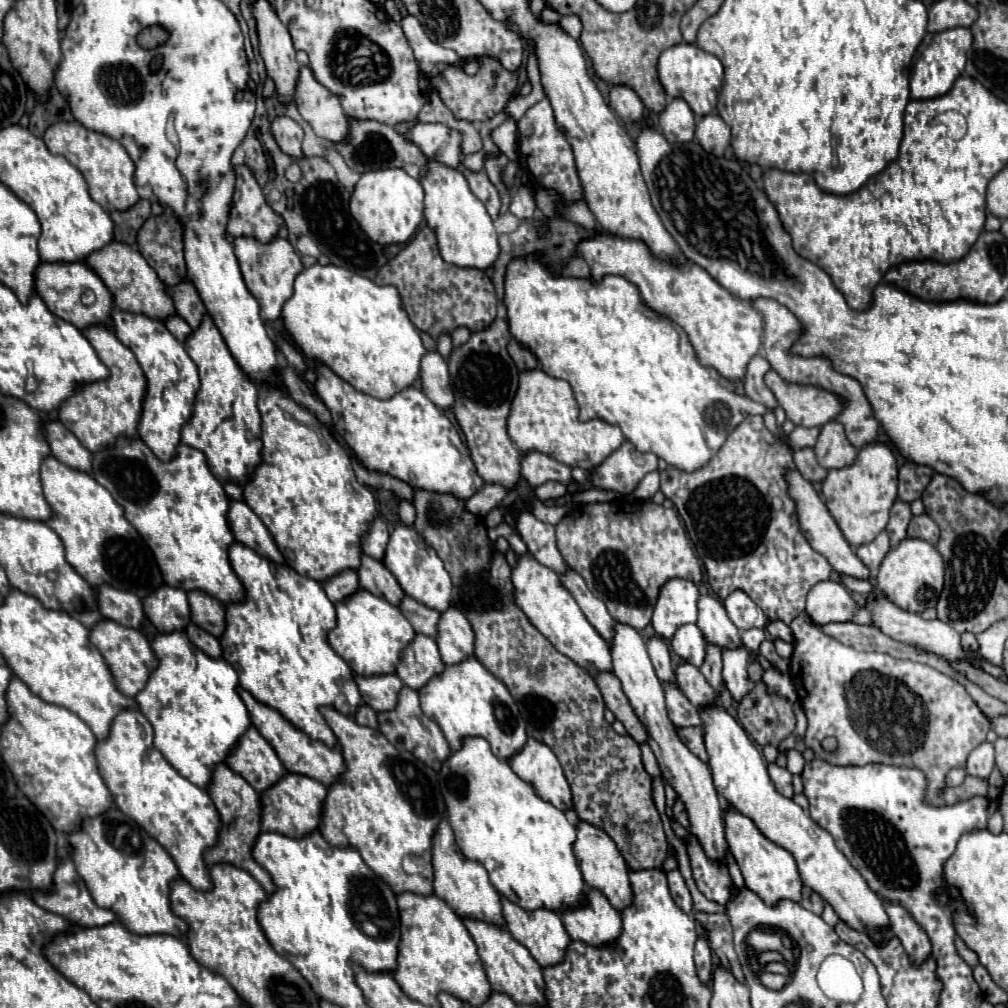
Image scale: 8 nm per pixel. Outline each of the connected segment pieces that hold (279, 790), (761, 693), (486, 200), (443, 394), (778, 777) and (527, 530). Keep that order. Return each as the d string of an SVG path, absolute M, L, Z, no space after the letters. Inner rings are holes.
M287 774L273 788L261 794L261 802L263 802L261 830L277 832L287 838L305 838L319 830L325 798L327 798L327 788L317 780L301 774Z
M757 682L755 688L739 702L739 708L737 708L737 718L741 722L741 726L745 728L745 732L749 736L753 736L753 740L761 746L779 746L795 728L795 714L793 714L793 708L791 704L781 698L781 696L769 696L765 692L765 684L763 682Z
M459 164L457 170L461 170L461 174L467 178L471 192L485 204L489 216L491 216L493 220L497 220L497 218L499 218L499 208L501 208L501 198L499 198L497 188L489 182L485 170L481 170L481 172L471 172L471 170L467 170L463 164Z
M427 352L421 362L423 392L439 410L451 410L455 404L447 362L439 352Z
M769 764L769 776L771 776L775 788L777 788L783 796L793 798L793 784L791 784L791 782L793 782L793 776L789 774L787 768L779 768L777 764Z
M521 512L517 518L517 532L525 540L529 552L547 568L565 574L569 566L565 564L561 552L555 546L555 526L537 520L531 512Z

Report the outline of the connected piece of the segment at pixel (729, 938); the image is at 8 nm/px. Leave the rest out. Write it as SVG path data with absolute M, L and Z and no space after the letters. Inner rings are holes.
M695 912L695 918L701 922L703 928L709 928L709 942L713 952L717 954L721 966L735 976L741 984L745 984L737 954L733 950L733 928L727 914L701 914Z

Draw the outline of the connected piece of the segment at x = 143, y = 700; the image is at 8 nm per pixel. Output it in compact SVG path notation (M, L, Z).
M185 632L159 634L151 646L159 658L159 666L149 676L147 686L135 696L135 700L137 700L143 716L155 728L153 746L167 758L167 762L183 778L187 778L195 786L207 790L207 786L211 784L215 766L223 764L227 760L227 756L239 742L239 738L251 728L249 710L245 708L245 704L237 692L239 676L227 660L213 660L211 656L205 656L205 652L197 650L191 644L191 640L185 636Z

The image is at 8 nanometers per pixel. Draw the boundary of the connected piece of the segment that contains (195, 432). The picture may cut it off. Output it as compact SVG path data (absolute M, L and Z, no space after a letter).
M205 316L205 324L187 338L185 348L199 368L201 390L197 394L191 420L181 432L181 440L183 444L205 452L209 466L221 484L235 482L245 486L261 464L261 414L257 410L257 386L233 360L221 332L209 316Z

